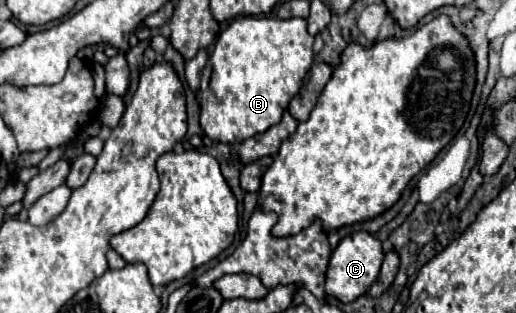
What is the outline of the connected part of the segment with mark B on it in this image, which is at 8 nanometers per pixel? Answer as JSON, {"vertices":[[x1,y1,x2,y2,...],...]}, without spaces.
{"vertices":[[236,17,218,35,208,67,202,73,198,91,202,131,214,141,240,145,244,139,280,123,282,113,312,67,312,43,314,37,306,29,306,19]]}

